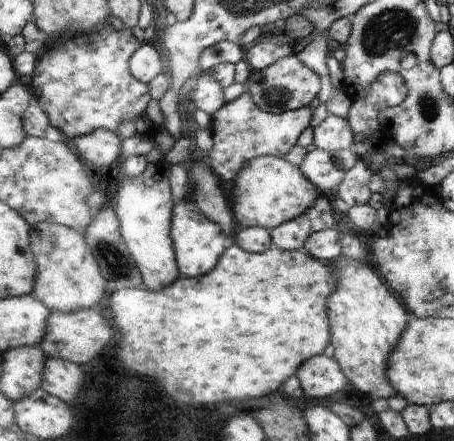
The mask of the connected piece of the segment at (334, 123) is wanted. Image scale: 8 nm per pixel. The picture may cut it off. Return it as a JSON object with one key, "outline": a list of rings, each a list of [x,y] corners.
{"outline":[[[329,115],[325,121],[314,128],[314,132],[314,144],[318,149],[330,153],[353,149],[353,133],[348,119]]]}

